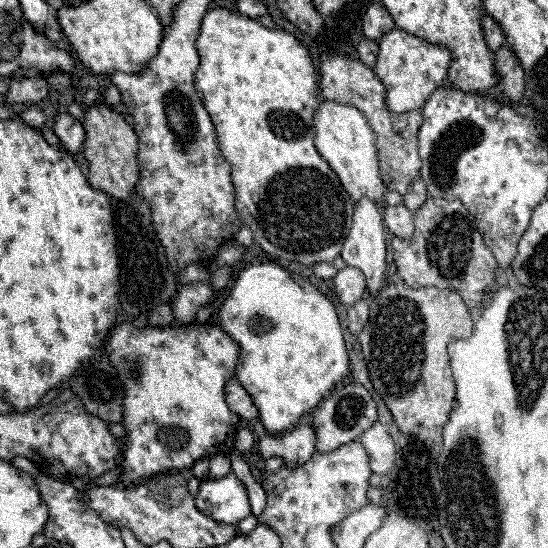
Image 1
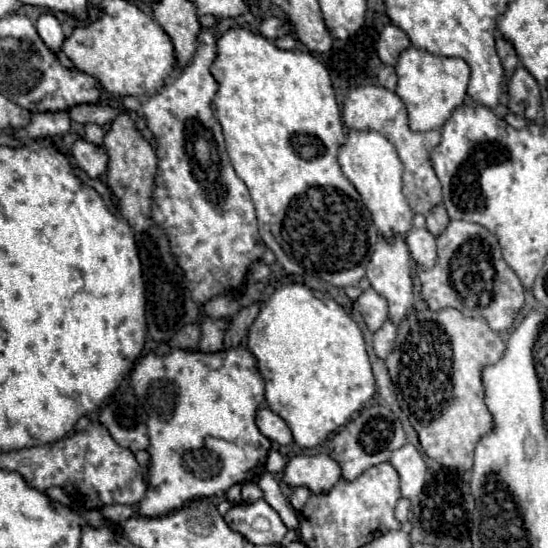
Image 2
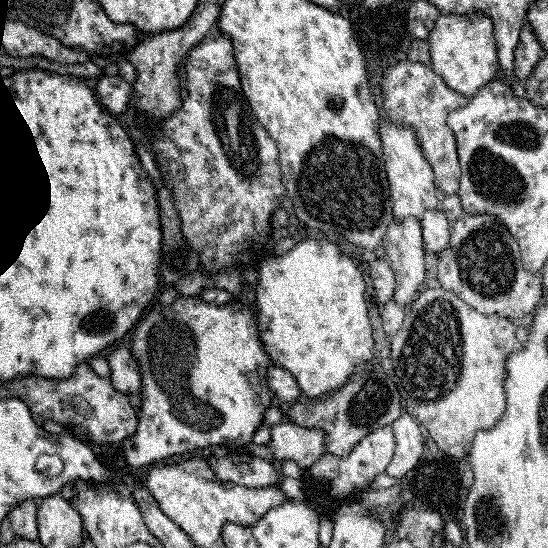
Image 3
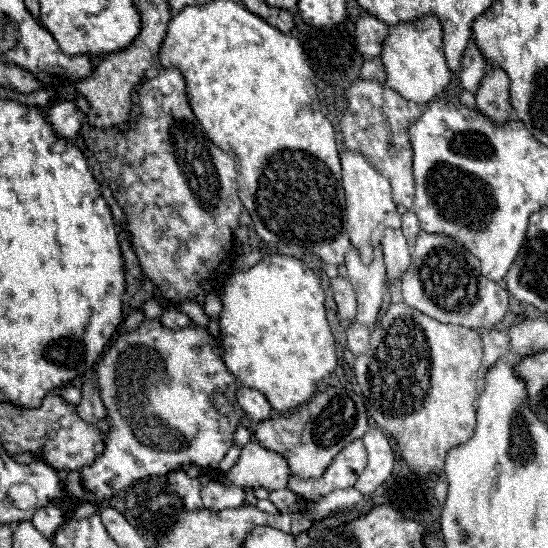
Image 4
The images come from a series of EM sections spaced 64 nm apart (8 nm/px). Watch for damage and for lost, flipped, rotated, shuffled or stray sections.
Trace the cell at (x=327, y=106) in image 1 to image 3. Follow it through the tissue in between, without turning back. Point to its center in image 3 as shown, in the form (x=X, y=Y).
(x=412, y=190)

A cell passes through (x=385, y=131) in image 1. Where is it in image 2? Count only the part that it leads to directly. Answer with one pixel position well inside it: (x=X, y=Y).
(x=368, y=108)

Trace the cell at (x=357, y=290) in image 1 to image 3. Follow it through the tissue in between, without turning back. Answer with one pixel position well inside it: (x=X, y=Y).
(x=382, y=276)

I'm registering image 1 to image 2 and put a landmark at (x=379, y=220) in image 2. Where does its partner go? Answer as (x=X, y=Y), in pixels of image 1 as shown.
(x=356, y=200)

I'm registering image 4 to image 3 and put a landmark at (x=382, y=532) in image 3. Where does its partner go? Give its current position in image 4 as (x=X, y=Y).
(x=358, y=546)

